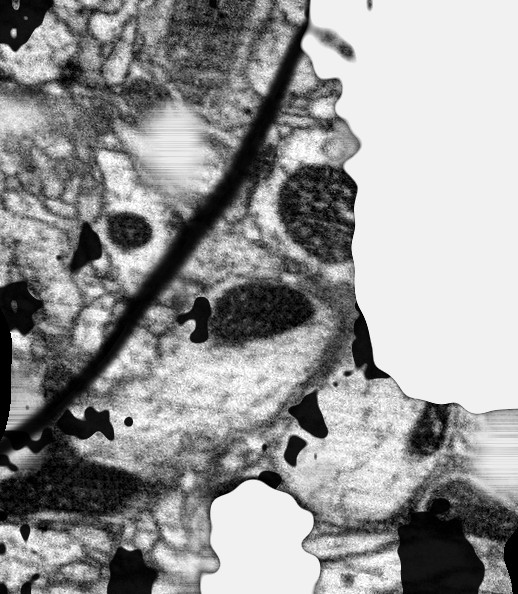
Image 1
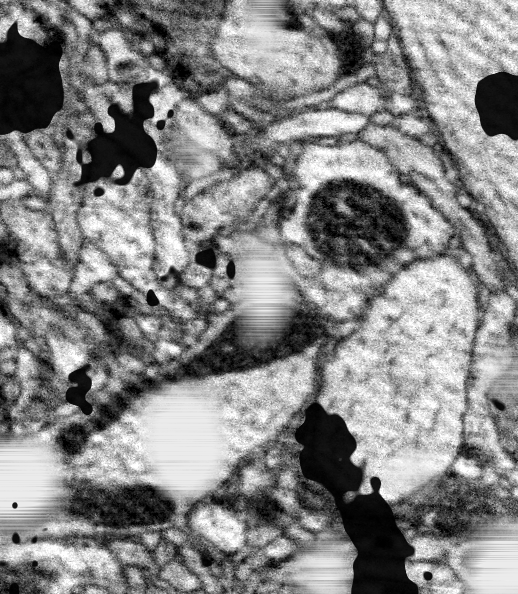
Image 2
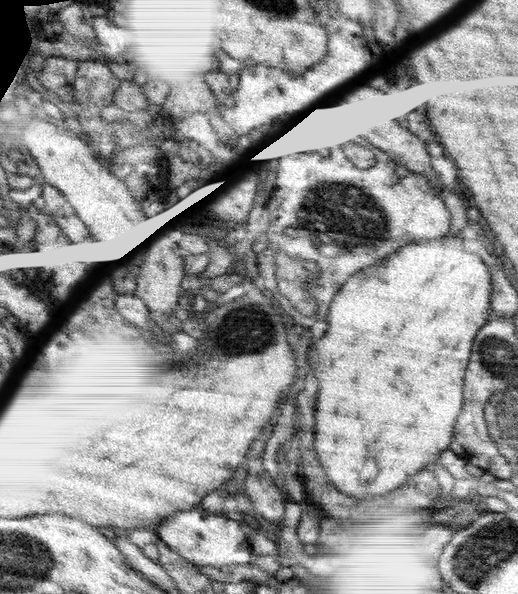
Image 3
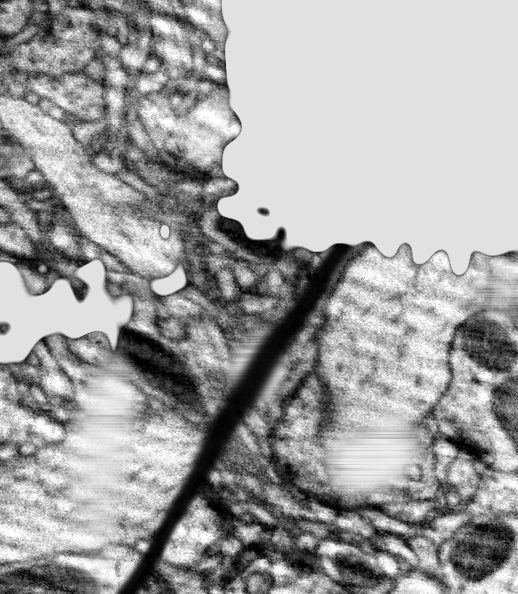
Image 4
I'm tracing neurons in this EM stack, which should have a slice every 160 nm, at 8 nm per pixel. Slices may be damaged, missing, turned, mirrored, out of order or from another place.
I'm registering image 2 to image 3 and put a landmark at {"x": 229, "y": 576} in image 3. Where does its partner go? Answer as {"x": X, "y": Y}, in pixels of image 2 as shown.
{"x": 232, "y": 559}

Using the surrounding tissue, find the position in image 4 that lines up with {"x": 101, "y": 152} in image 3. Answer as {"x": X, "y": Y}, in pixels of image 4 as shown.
{"x": 95, "y": 150}

